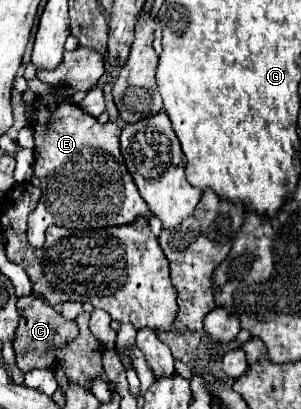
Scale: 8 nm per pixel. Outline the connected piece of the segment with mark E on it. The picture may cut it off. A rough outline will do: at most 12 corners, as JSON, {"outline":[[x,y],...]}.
{"outline":[[88,47],[36,77],[26,109],[48,225],[100,229],[148,217],[120,153],[120,127],[72,95],[104,75]]}

